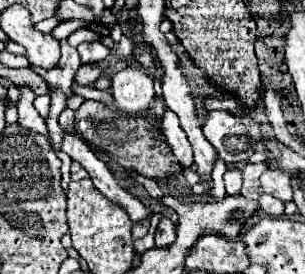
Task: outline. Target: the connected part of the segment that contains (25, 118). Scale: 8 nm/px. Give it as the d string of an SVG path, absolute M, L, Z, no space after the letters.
M20 87L20 91L22 91L22 97L20 97L20 101L18 101L18 123L22 125L22 127L28 127L28 129L32 129L32 131L38 131L38 133L42 133L42 135L46 135L46 123L44 123L44 119L38 115L38 111L34 109L34 99L36 99L36 95L28 89L28 87Z

